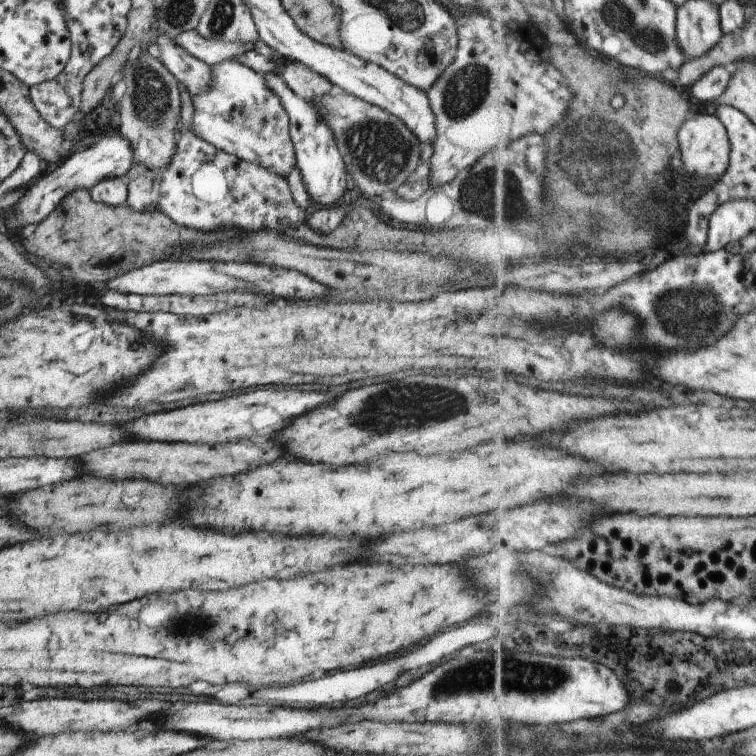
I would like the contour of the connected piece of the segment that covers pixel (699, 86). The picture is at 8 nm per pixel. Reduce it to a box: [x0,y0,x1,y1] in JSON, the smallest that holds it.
[686,67,733,102]

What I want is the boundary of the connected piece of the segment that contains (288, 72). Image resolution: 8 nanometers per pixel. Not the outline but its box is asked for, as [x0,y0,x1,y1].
[279,61,334,101]

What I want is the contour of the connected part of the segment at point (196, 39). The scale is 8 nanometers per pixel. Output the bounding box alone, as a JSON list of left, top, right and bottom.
[172,30,253,67]

